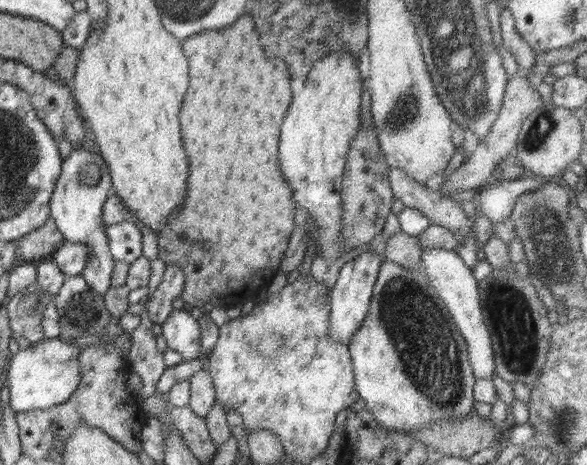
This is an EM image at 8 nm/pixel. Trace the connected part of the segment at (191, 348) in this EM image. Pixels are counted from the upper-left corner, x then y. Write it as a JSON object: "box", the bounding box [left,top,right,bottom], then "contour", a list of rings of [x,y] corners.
{"box":[162,309,205,360],"contour":[[[174,309],[163,322],[162,336],[166,338],[167,348],[182,355],[187,360],[205,360],[199,345],[198,320],[184,309]]]}

